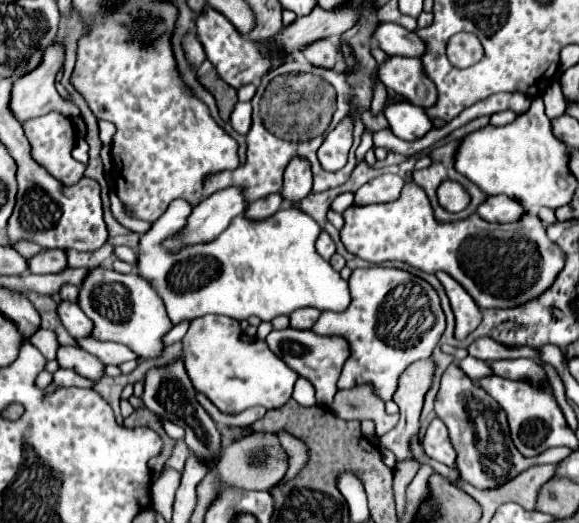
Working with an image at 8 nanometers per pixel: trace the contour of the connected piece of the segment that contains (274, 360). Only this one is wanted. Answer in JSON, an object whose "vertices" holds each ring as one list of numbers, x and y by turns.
{"vertices":[[201,316,195,318,183,338,183,360,185,360,185,370,193,382,193,386,203,392,223,414,239,414,245,408,251,406,263,406,267,410,279,408,281,404,285,404,291,394,293,394,293,386,299,378,297,372,293,372,287,364,283,364,283,360,279,356,275,356,267,342,263,340,253,340,253,342,245,342,241,338,241,328,239,322,227,316]]}

